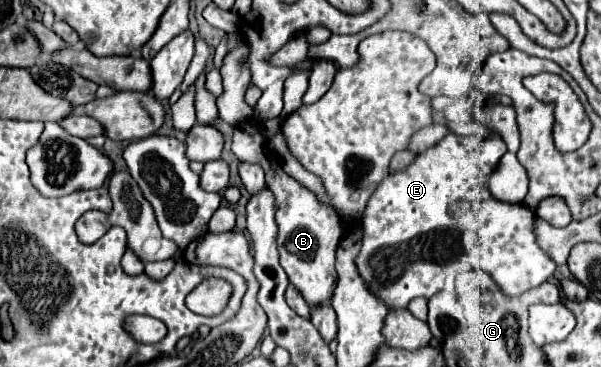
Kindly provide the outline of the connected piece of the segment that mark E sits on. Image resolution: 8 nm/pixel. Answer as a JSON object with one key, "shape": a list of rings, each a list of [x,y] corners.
{"shape":[[[492,129],[486,139],[450,133],[434,147],[418,153],[406,169],[386,175],[380,181],[362,215],[362,247],[354,263],[370,293],[382,299],[388,311],[404,309],[416,297],[430,299],[444,289],[446,277],[476,265],[478,269],[484,269],[494,279],[498,289],[508,297],[516,297],[538,287],[554,273],[554,261],[550,261],[550,257],[546,257],[546,253],[542,253],[542,249],[536,245],[532,233],[534,213],[524,209],[520,203],[508,205],[490,197],[488,175],[494,171],[494,165],[498,165],[504,153],[506,143]]]}

